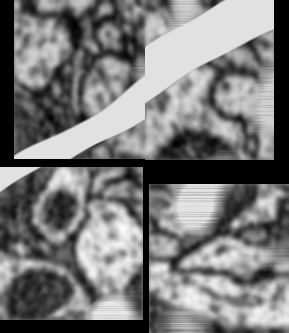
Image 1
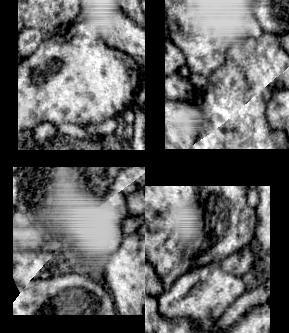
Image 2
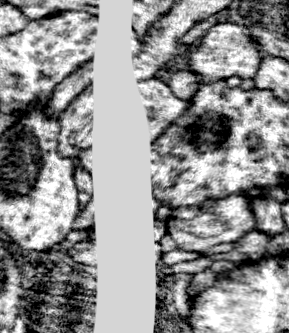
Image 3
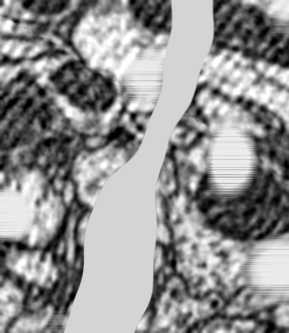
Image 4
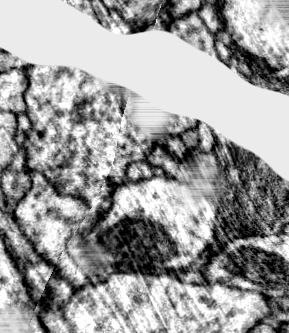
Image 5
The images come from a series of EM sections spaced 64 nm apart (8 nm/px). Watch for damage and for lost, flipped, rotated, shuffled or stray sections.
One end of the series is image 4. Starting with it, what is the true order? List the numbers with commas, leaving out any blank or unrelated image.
4, 1, 2, 3, 5

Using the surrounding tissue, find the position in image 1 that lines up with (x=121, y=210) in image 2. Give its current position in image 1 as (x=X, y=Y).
(x=82, y=177)

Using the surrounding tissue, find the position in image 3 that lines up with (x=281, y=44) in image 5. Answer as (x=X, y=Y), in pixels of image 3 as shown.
(x=228, y=322)

